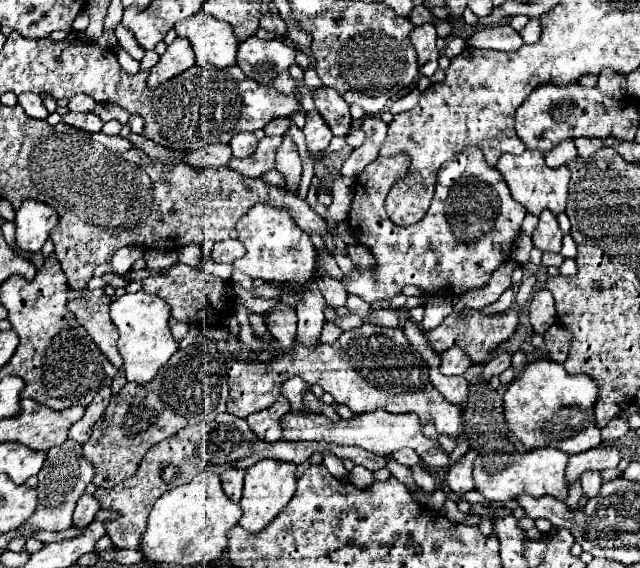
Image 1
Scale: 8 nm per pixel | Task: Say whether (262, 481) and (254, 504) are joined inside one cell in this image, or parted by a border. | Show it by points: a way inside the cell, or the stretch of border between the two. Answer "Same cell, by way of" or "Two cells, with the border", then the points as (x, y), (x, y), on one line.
Same cell, by way of (273, 489), (266, 501)

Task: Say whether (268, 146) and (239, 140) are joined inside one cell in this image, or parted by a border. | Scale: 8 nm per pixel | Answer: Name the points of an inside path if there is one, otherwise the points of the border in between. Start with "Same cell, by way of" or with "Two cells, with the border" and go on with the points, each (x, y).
Two cells, with the border (233, 156), (237, 158), (250, 158), (257, 151), (259, 141)

